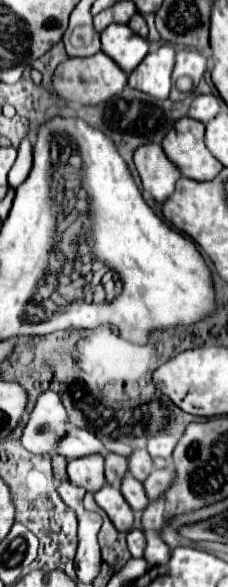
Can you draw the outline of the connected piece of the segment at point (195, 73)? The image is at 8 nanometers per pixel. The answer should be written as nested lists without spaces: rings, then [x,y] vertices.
[[[181,48],[177,52],[177,60],[175,60],[175,70],[173,70],[173,80],[181,78],[181,76],[189,76],[193,80],[193,86],[199,84],[203,72],[207,68],[207,58],[195,50],[195,48]]]

